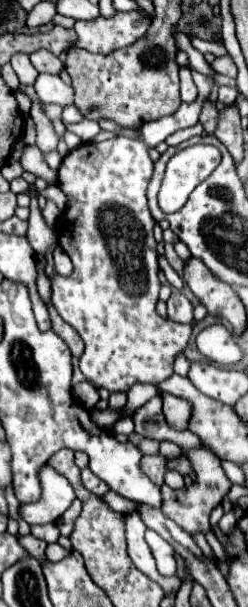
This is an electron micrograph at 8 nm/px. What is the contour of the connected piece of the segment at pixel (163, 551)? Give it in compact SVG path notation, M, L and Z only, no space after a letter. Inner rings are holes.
M147 529L145 532L145 540L152 550L152 556L156 560L156 566L158 566L158 572L162 576L174 576L175 575L175 557L174 549L168 542L162 539L156 532L152 532L151 529Z

